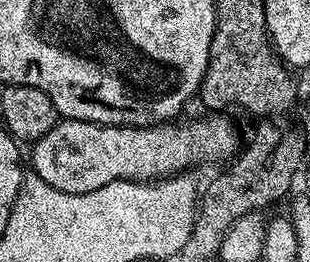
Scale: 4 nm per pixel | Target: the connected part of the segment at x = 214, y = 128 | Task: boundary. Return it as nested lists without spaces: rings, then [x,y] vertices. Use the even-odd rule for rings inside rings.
[[[208,115],[200,120],[190,120],[187,124],[177,126],[177,123],[166,123],[163,125],[100,125],[99,123],[87,123],[79,119],[61,119],[58,120],[55,127],[51,127],[51,131],[47,131],[47,135],[43,135],[43,139],[32,142],[31,149],[33,154],[28,154],[27,161],[33,164],[31,169],[32,176],[43,179],[43,183],[51,183],[51,187],[55,187],[55,191],[67,191],[75,195],[83,195],[87,191],[99,191],[99,187],[107,187],[107,183],[115,183],[116,181],[160,181],[166,177],[175,177],[186,172],[188,165],[197,165],[200,161],[225,161],[238,152],[237,145],[237,129],[228,121],[225,115]]]

